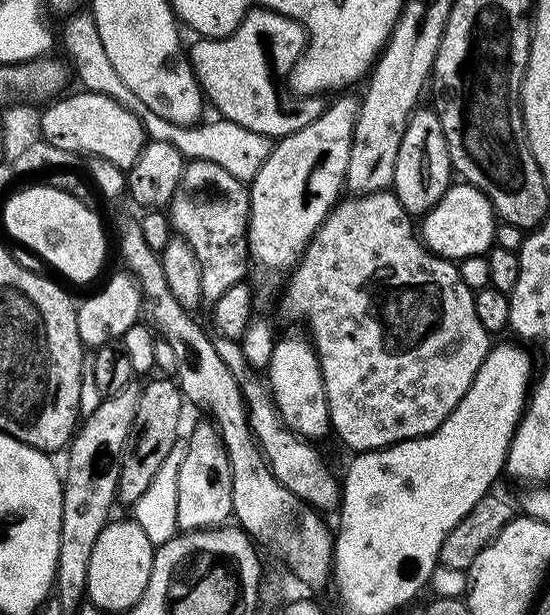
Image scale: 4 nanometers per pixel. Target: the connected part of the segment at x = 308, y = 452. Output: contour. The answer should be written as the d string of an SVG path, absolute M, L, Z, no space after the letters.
M217 334L212 337L215 350L219 350L219 358L227 365L227 370L241 383L241 394L245 399L245 410L249 425L253 431L257 444L269 463L269 473L277 479L292 496L298 501L305 500L310 509L322 510L321 508L336 509L341 503L342 485L329 473L327 465L321 461L321 456L316 452L314 445L306 440L304 436L295 434L283 422L279 410L273 401L273 395L269 389L266 377L258 374L249 367L247 358L243 358L243 350L240 343L228 340L227 337Z

